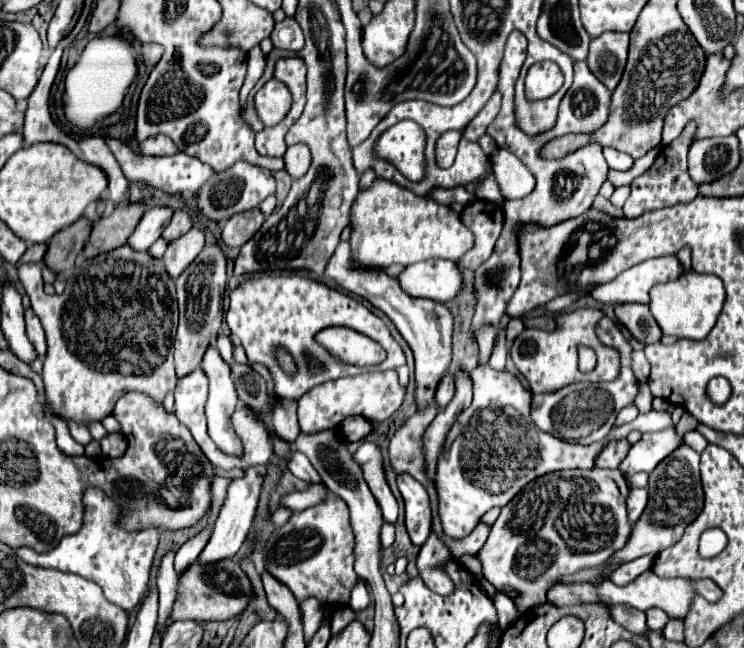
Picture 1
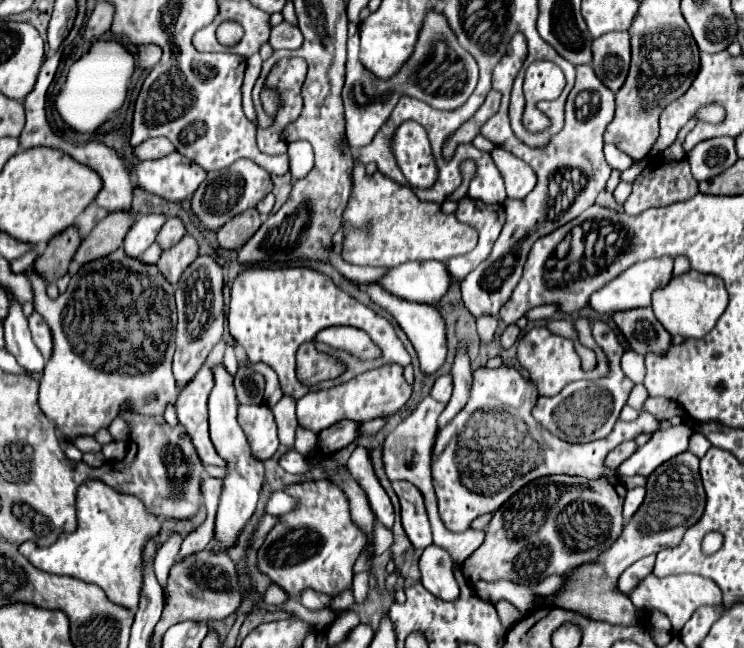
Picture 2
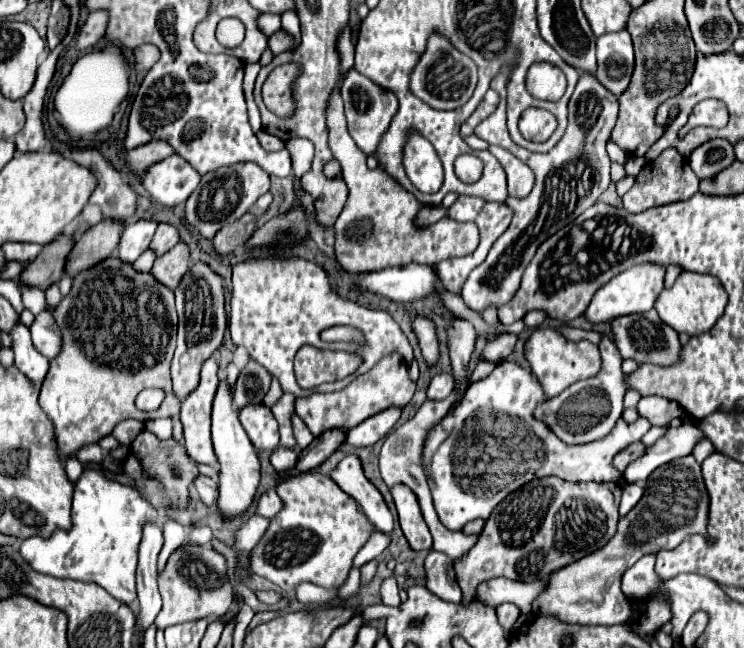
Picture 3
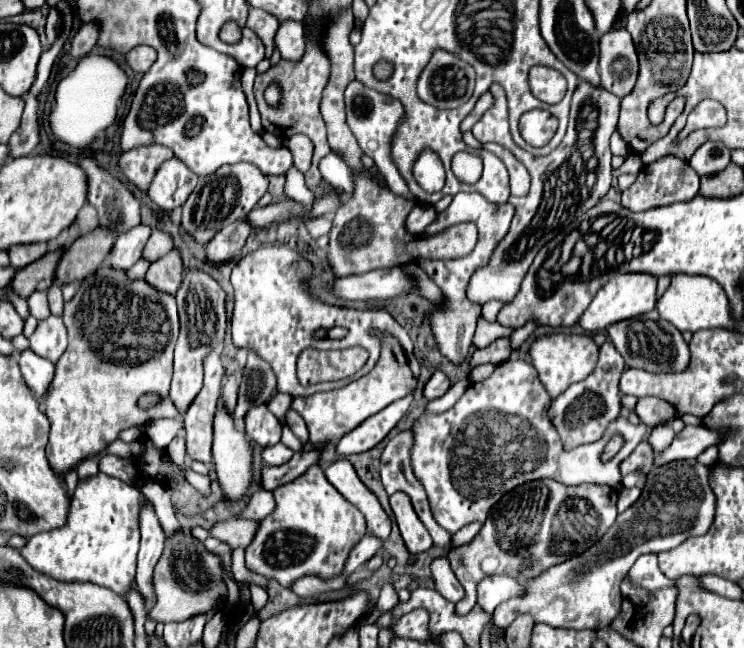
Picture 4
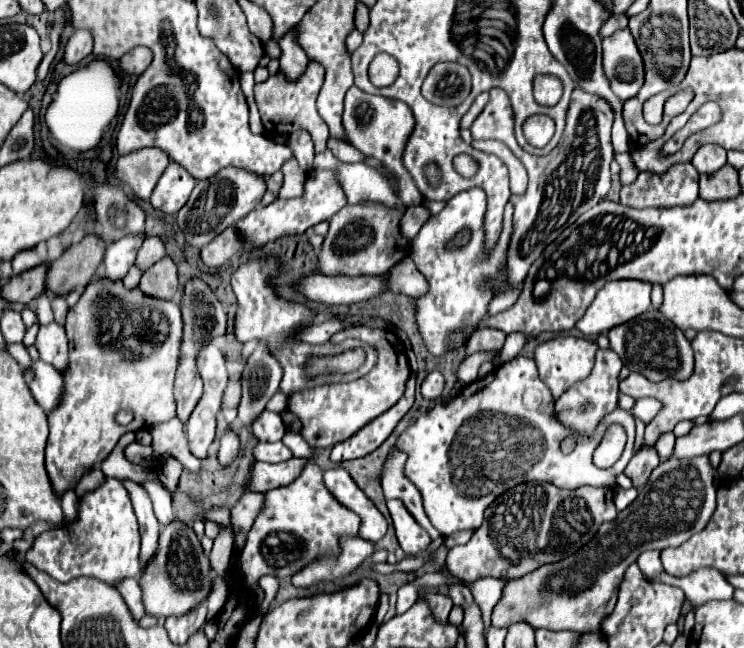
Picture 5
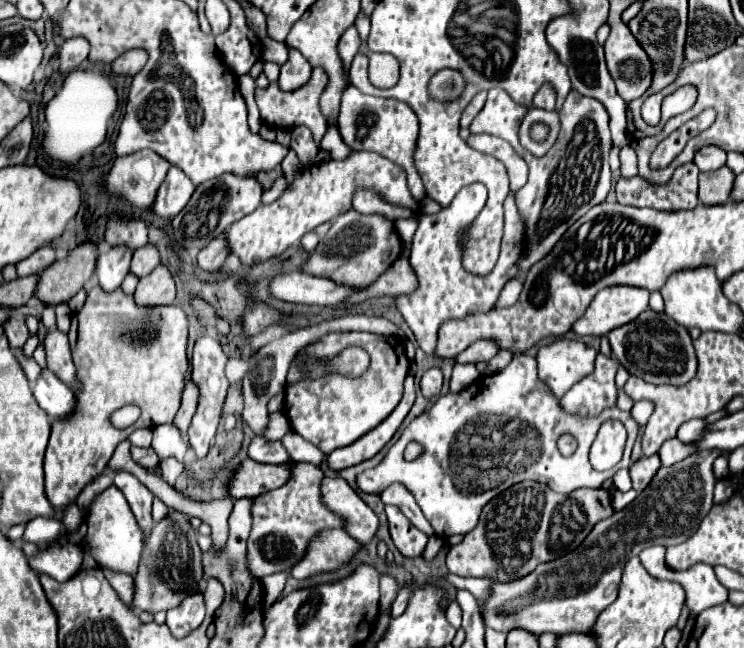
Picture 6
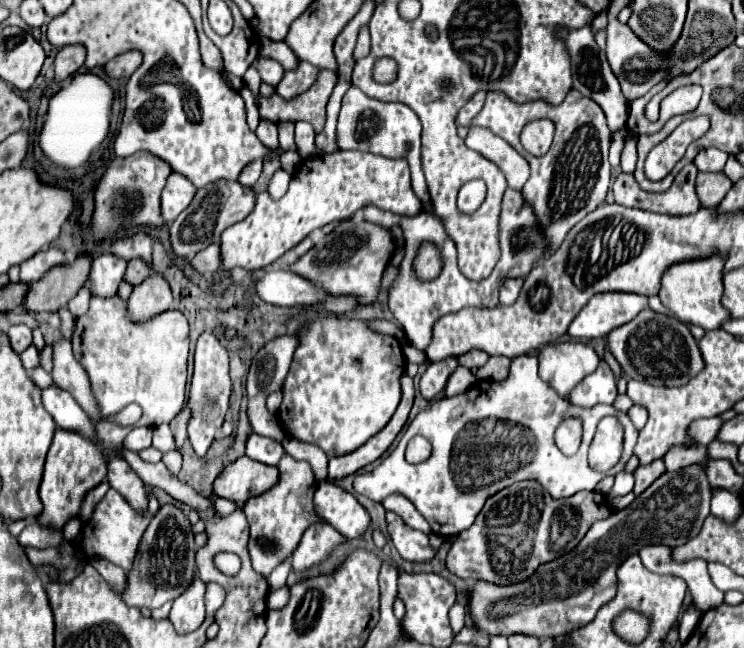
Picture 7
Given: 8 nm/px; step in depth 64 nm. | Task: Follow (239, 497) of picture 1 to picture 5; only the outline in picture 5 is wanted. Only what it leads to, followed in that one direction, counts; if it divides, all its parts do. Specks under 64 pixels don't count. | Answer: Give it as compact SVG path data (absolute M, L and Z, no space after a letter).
M226 428L222 432L222 436L218 438L218 462L222 468L230 468L232 462L238 458L240 454L240 438L236 432L232 432L230 428Z

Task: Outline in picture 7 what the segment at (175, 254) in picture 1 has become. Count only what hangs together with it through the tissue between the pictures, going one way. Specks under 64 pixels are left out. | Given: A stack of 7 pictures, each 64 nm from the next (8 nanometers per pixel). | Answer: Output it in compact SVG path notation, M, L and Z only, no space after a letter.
M156 272L144 280L144 284L138 284L128 298L128 312L132 320L146 320L154 314L160 314L164 310L172 308L172 288L168 280Z

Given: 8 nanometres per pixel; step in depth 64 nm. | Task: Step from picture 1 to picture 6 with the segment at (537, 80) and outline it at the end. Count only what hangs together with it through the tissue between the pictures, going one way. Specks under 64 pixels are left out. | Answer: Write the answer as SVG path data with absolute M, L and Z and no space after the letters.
M546 84L544 88L540 88L540 92L536 92L536 96L534 96L534 106L552 110L554 104L556 104L556 92L552 92L552 86L550 86L550 84Z

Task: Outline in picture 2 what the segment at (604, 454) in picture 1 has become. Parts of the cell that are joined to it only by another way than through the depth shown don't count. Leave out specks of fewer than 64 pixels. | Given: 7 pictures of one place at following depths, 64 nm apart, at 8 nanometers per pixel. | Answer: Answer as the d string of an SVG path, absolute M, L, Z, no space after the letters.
M630 440L630 442L624 442L624 444L618 444L612 452L608 452L608 456L606 456L606 464L608 464L608 468L612 468L612 470L616 470L632 452L636 450L636 444Z

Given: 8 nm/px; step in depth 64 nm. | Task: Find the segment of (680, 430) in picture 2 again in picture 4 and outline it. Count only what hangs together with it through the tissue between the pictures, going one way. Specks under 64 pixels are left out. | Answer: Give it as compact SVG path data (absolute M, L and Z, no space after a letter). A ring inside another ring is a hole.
M684 426L682 432L674 436L674 442L658 452L656 466L668 464L672 460L686 460L686 458L696 458L704 448L718 444L722 434L716 430L708 430L704 426ZM630 472L626 474L621 480L622 486L632 488L632 486L642 486L646 482L646 474L644 472Z

